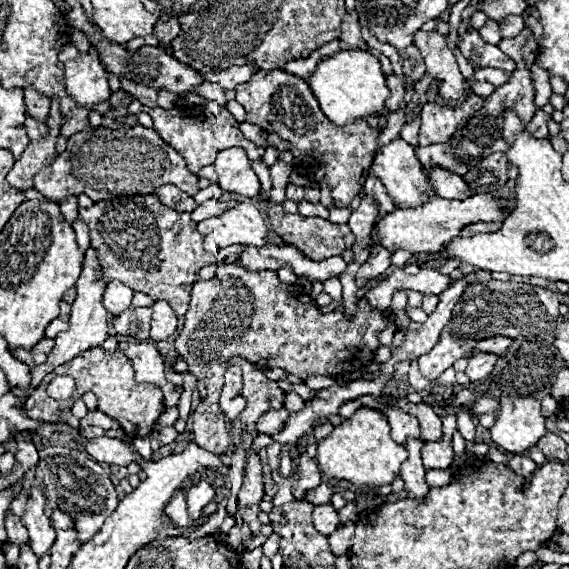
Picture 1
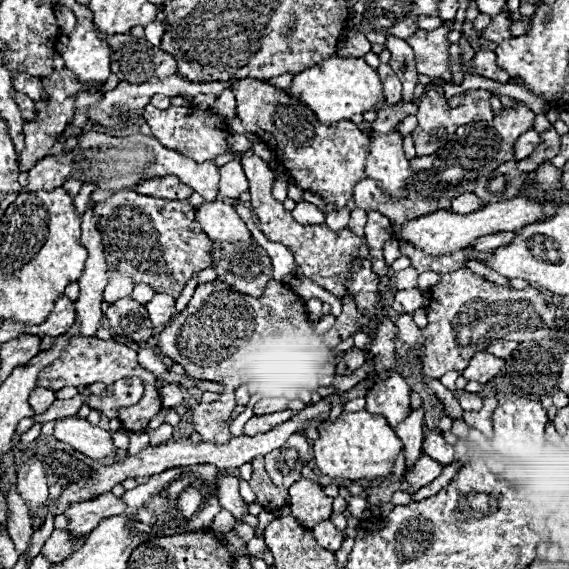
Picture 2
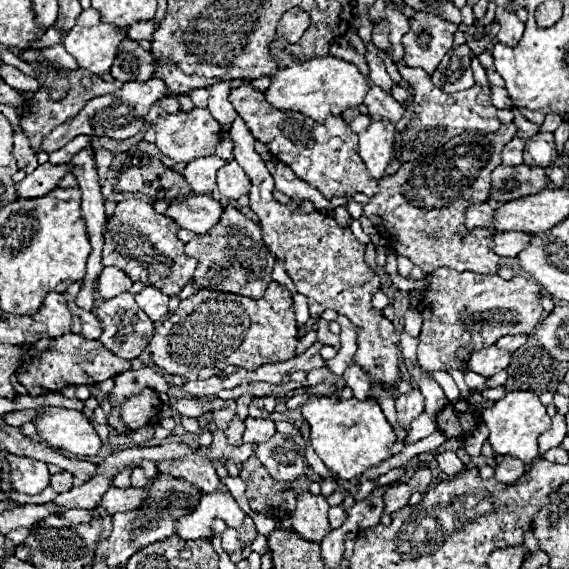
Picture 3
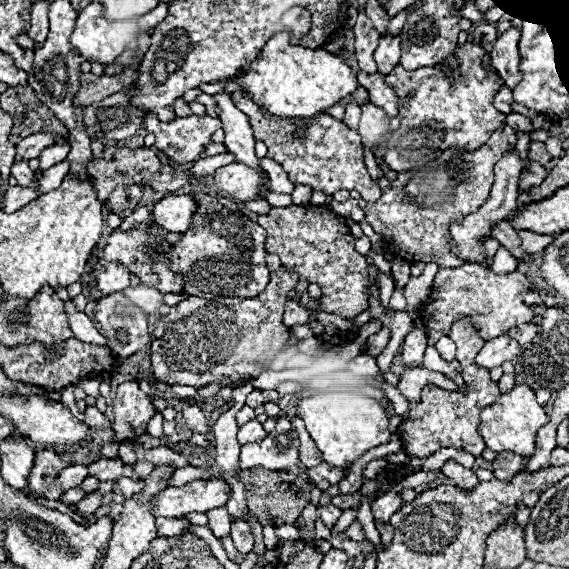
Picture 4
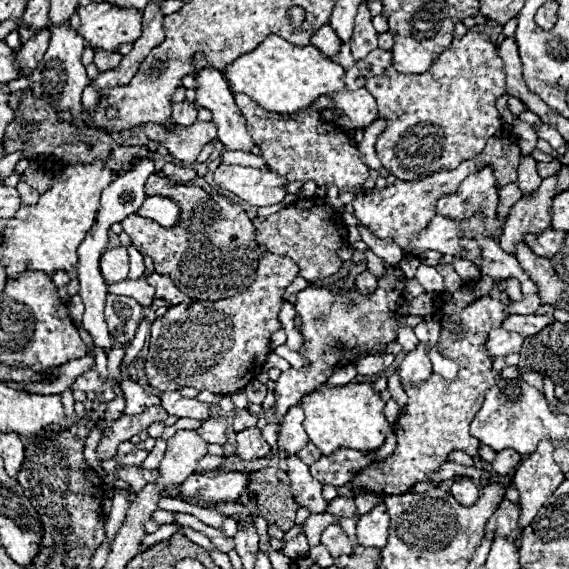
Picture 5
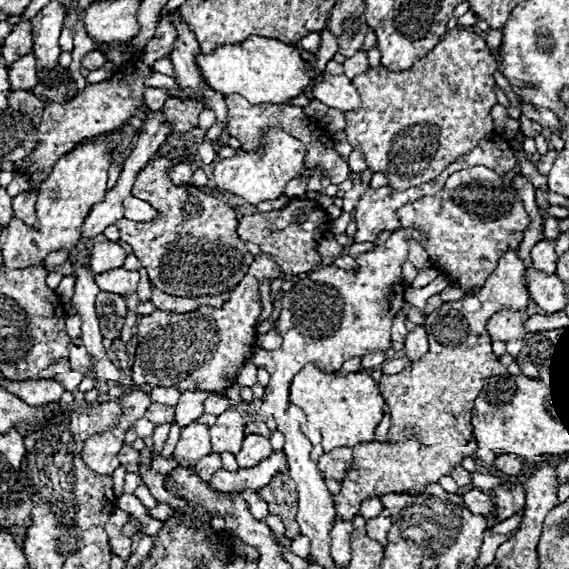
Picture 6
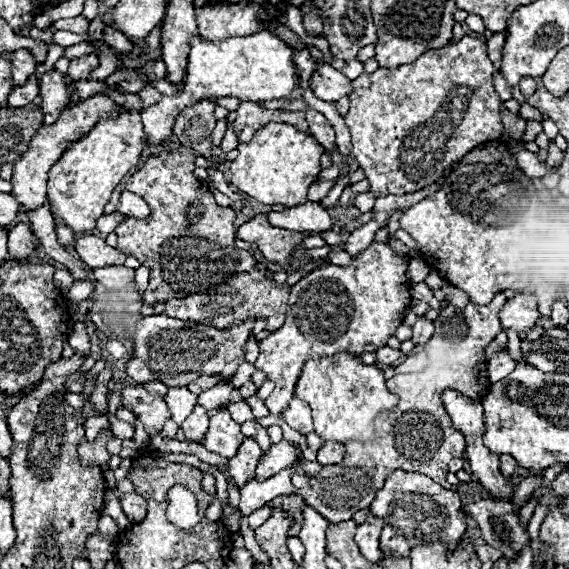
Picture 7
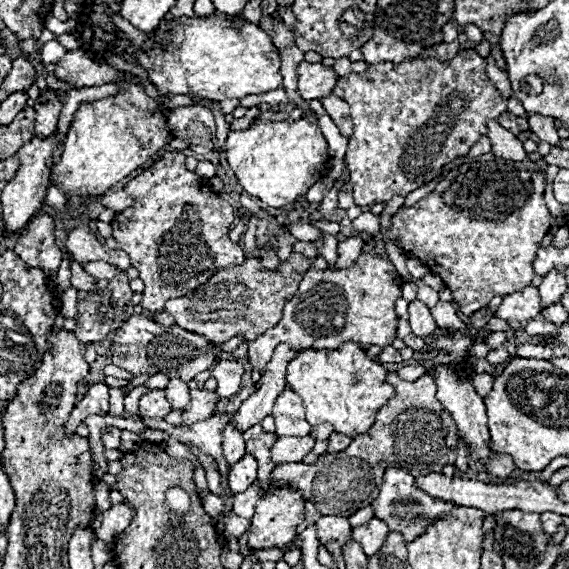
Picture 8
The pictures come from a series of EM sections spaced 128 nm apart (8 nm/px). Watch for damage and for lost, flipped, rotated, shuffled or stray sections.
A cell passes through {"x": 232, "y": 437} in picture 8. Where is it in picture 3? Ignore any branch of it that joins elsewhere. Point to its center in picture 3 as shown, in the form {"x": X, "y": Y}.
{"x": 185, "y": 406}

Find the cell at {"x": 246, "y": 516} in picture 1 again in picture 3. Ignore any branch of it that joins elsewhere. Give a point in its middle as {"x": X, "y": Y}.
{"x": 196, "y": 470}

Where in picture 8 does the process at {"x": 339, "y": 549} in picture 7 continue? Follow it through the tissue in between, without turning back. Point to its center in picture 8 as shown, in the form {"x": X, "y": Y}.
{"x": 330, "y": 529}

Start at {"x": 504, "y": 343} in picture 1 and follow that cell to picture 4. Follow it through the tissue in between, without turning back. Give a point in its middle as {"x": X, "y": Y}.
{"x": 523, "y": 334}

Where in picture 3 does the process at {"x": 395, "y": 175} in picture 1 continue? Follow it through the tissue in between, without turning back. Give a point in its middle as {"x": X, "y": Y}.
{"x": 377, "y": 144}

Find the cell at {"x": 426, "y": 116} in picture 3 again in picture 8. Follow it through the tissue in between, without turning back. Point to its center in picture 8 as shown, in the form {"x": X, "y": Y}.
{"x": 409, "y": 119}

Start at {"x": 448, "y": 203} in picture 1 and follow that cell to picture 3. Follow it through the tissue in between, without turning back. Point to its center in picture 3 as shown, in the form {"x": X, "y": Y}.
{"x": 534, "y": 214}

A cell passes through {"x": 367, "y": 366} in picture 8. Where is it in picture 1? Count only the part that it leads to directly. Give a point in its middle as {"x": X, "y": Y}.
{"x": 361, "y": 452}

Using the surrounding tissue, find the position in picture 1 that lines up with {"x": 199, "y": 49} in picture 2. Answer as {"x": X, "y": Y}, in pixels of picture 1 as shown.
{"x": 199, "y": 56}

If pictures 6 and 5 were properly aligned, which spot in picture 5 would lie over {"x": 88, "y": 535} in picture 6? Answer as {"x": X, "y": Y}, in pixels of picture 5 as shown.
{"x": 81, "y": 534}

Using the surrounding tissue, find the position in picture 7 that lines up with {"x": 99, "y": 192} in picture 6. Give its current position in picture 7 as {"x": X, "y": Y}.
{"x": 106, "y": 193}

